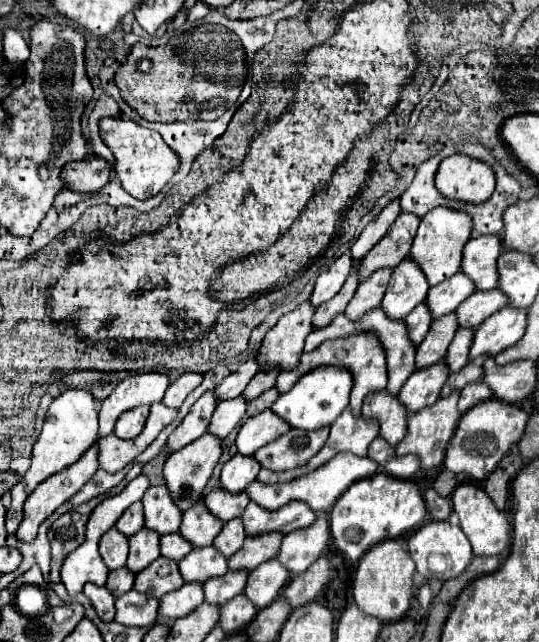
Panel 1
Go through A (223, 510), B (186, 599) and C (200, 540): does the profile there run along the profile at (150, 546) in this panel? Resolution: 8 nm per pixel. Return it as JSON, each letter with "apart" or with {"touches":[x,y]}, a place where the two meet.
{"A":"apart","B":"apart","C":"apart"}

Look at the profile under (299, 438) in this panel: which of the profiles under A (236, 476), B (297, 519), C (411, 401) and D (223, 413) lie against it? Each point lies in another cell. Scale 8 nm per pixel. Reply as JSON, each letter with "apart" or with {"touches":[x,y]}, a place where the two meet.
{"A":{"touches":[257,462]},"B":"apart","C":"apart","D":"apart"}

